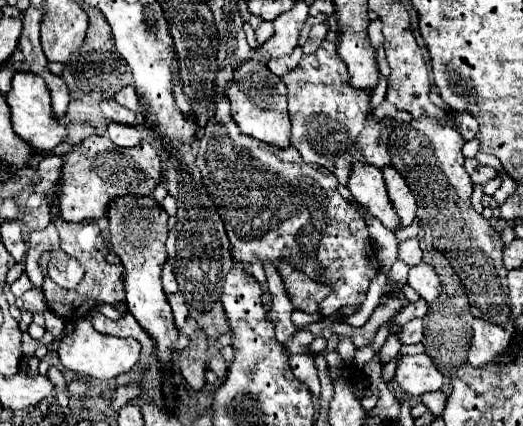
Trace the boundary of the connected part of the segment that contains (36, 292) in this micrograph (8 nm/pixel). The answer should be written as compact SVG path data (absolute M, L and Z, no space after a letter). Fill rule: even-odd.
M31 288L21 298L23 298L23 310L27 310L31 314L43 314L47 310L45 296L43 296L41 288Z

